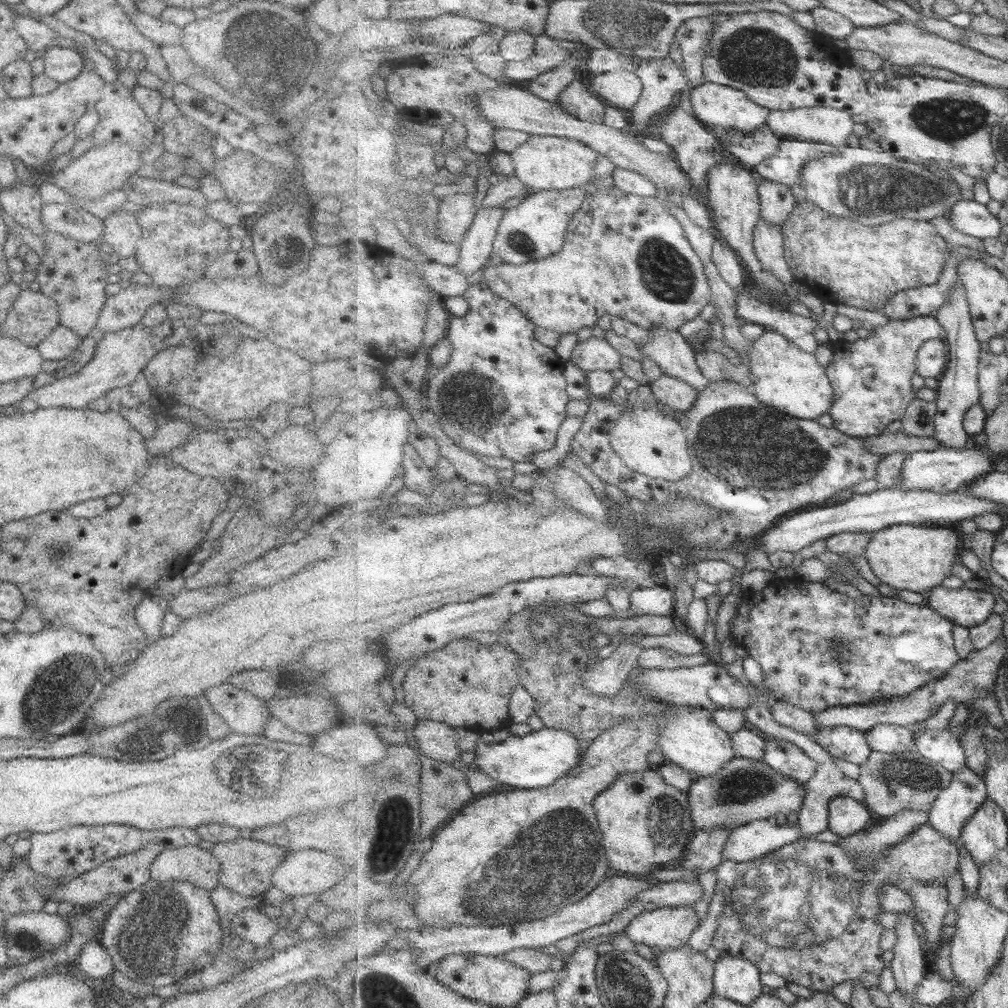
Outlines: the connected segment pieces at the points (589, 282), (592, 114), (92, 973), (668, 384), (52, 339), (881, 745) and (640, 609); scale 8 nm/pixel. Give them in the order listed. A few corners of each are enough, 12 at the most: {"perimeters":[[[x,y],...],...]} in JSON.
{"perimeters":[[[596,190],[565,248],[482,278],[538,327],[678,331],[713,302],[659,197]],[[580,79],[561,93],[566,111],[582,120],[606,122],[606,104]],[[98,939],[82,947],[74,964],[80,974],[104,980],[115,971]],[[666,374],[652,387],[659,400],[690,411],[701,392]],[[59,325],[37,346],[44,360],[57,361],[82,344],[78,333]],[[879,725],[870,746],[890,754],[917,750],[912,727]],[[662,581],[634,590],[632,610],[676,614],[674,591]]]}

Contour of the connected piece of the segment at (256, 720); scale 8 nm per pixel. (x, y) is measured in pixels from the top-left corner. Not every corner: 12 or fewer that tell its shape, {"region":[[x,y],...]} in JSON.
{"region":[[230,683],[209,691],[212,708],[239,735],[262,734],[270,707]]}

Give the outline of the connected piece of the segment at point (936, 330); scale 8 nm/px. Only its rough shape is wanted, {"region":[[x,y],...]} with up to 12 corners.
{"region":[[936,317],[891,320],[842,342],[828,372],[834,426],[880,436],[919,398]]}

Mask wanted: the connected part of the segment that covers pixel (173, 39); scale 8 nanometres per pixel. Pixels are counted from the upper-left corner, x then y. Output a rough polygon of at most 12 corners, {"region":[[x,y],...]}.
{"region":[[142,11],[131,21],[158,45],[180,45],[184,30]]}

